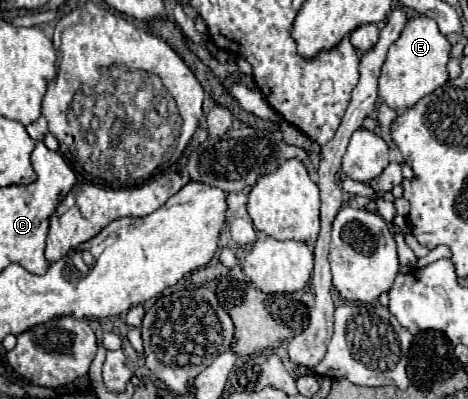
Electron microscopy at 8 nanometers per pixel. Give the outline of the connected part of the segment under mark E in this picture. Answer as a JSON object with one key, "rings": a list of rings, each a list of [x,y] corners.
{"rings":[[[413,17],[403,29],[401,37],[389,47],[385,65],[379,77],[379,97],[391,109],[407,109],[413,107],[421,97],[429,95],[437,87],[449,81],[447,63],[451,55],[451,43],[445,35],[439,33],[437,23],[431,17]]]}

